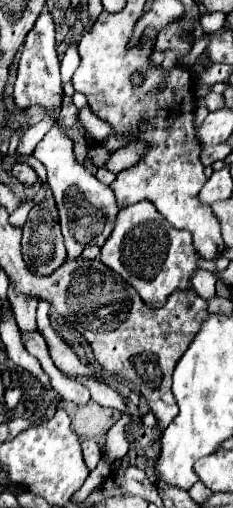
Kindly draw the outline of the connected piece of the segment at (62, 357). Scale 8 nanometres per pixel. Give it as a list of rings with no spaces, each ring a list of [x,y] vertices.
[[[40,302],[38,304],[38,318],[36,318],[36,322],[38,322],[38,328],[40,328],[44,340],[46,340],[48,348],[50,348],[50,356],[52,356],[56,368],[60,372],[64,372],[68,378],[70,376],[94,376],[96,378],[94,368],[82,364],[78,360],[78,356],[72,352],[70,344],[66,344],[62,340],[62,336],[56,334],[56,330],[52,326],[48,326],[50,324],[48,310],[50,310],[50,304],[48,302]]]

